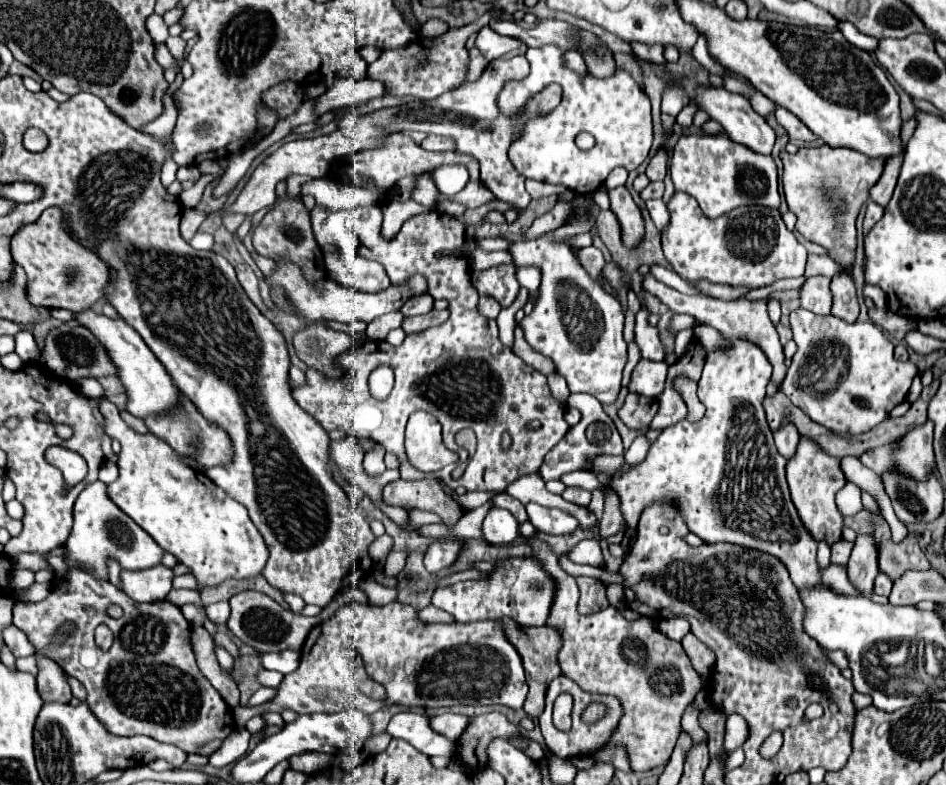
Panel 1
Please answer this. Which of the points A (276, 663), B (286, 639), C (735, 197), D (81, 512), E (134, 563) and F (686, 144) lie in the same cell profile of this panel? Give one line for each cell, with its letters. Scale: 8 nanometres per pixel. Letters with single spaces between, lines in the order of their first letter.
A
B
C F
D E

